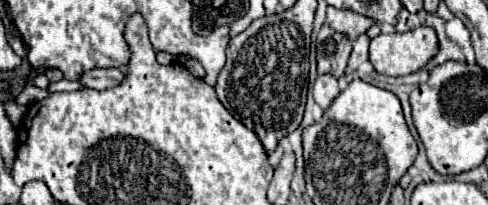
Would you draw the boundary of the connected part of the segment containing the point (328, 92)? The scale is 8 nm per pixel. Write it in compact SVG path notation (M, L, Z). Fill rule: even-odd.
M319 75L315 79L313 97L323 109L327 109L337 95L339 95L339 85L337 85L337 79L333 75Z

